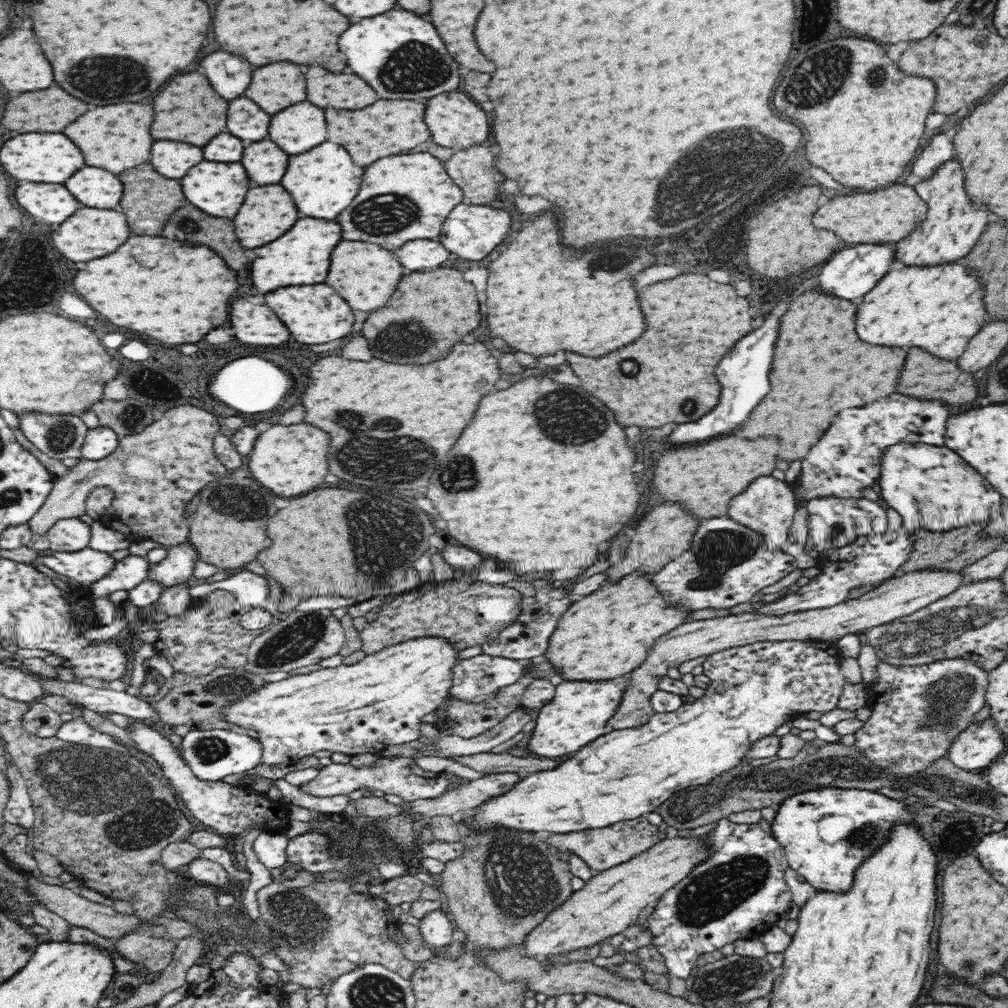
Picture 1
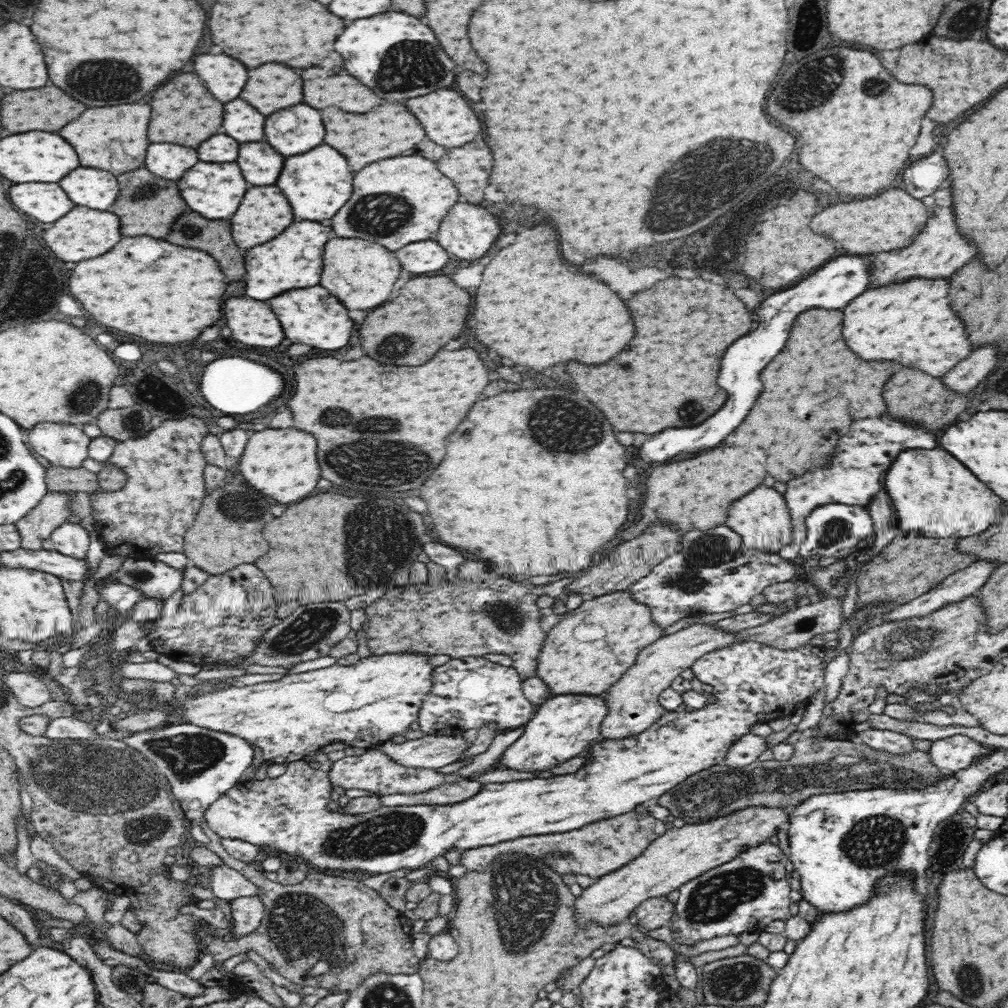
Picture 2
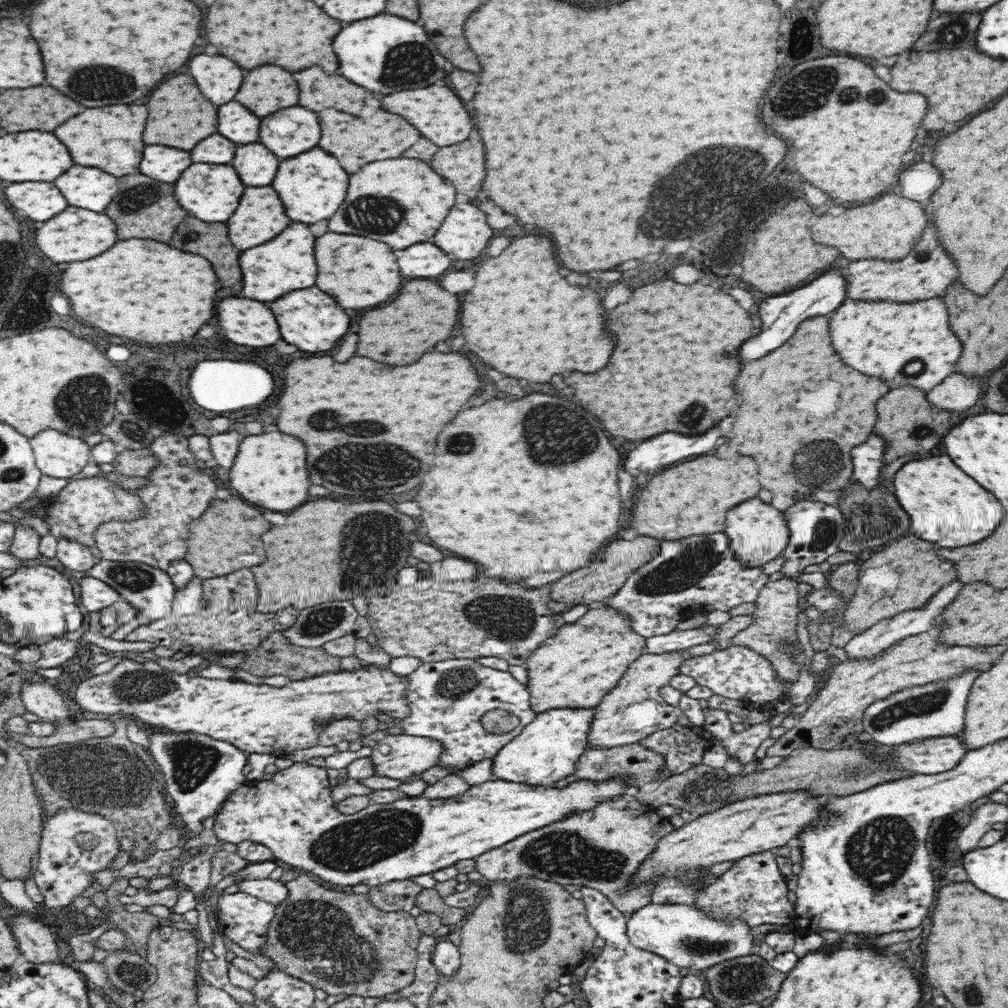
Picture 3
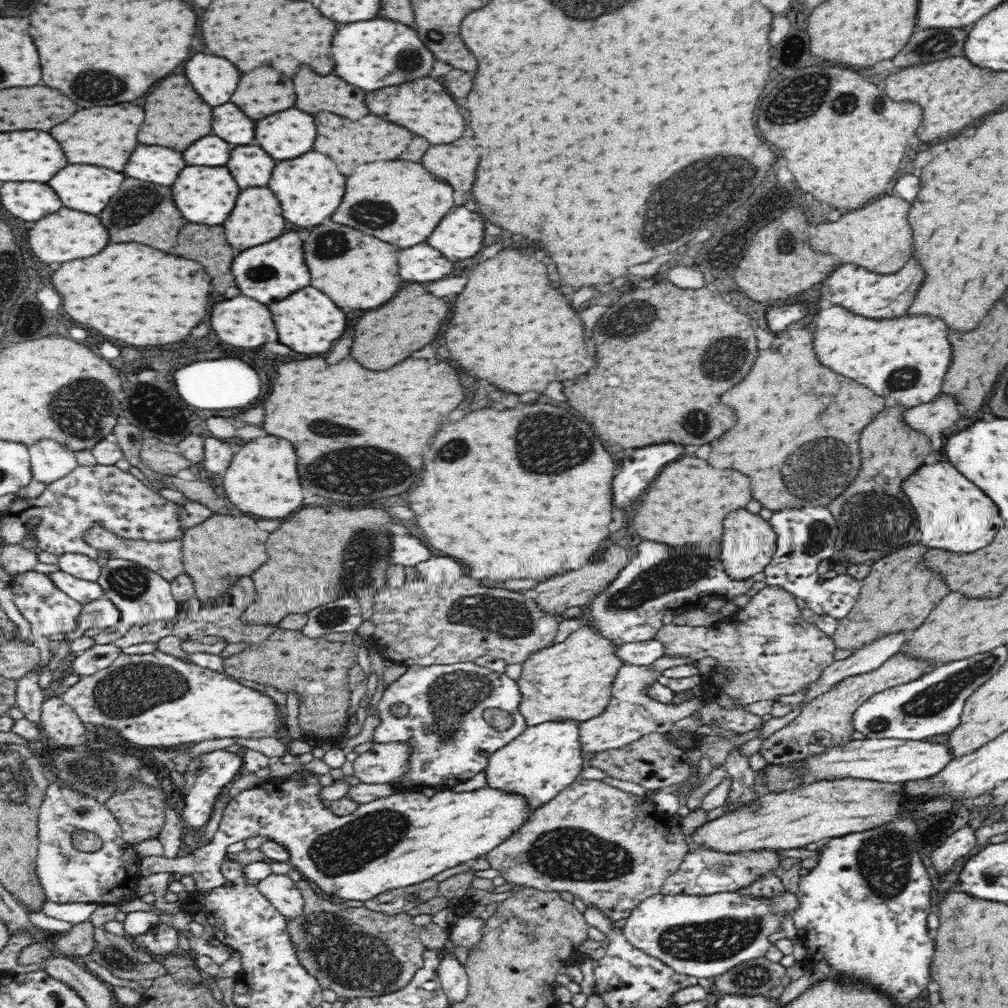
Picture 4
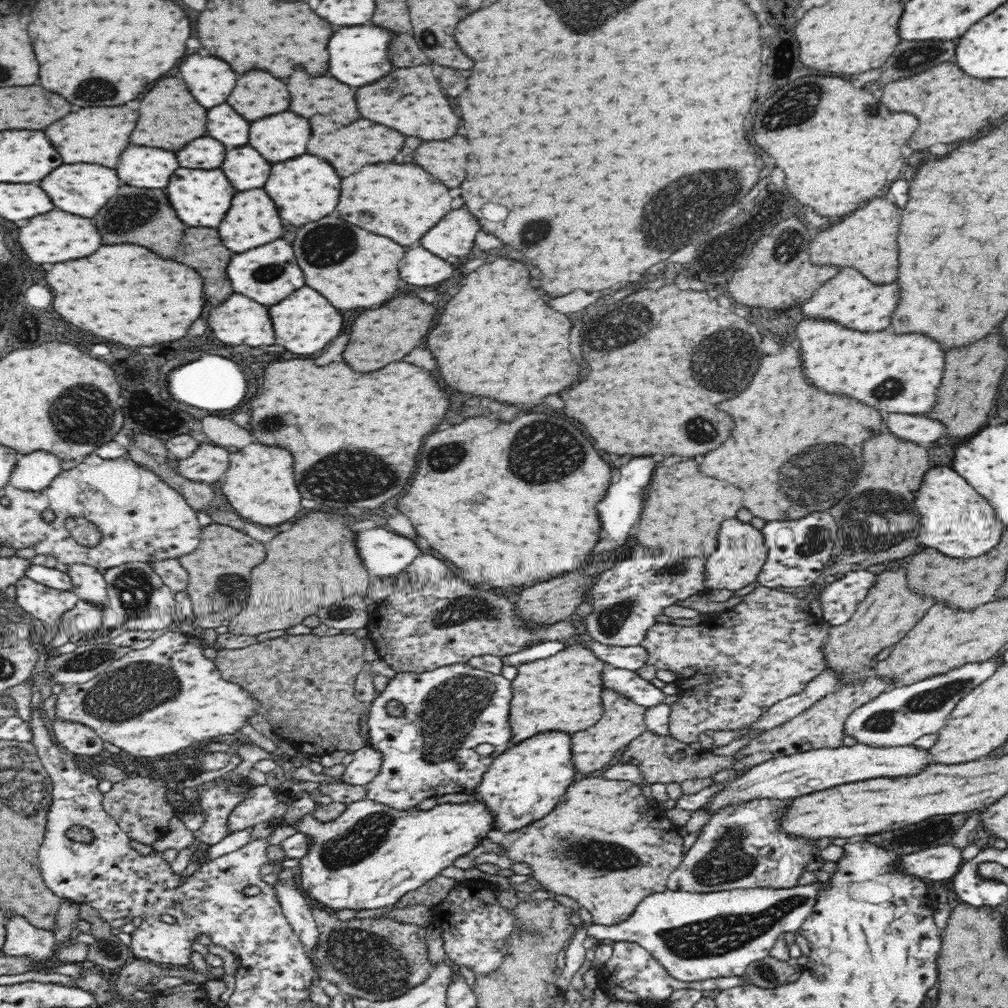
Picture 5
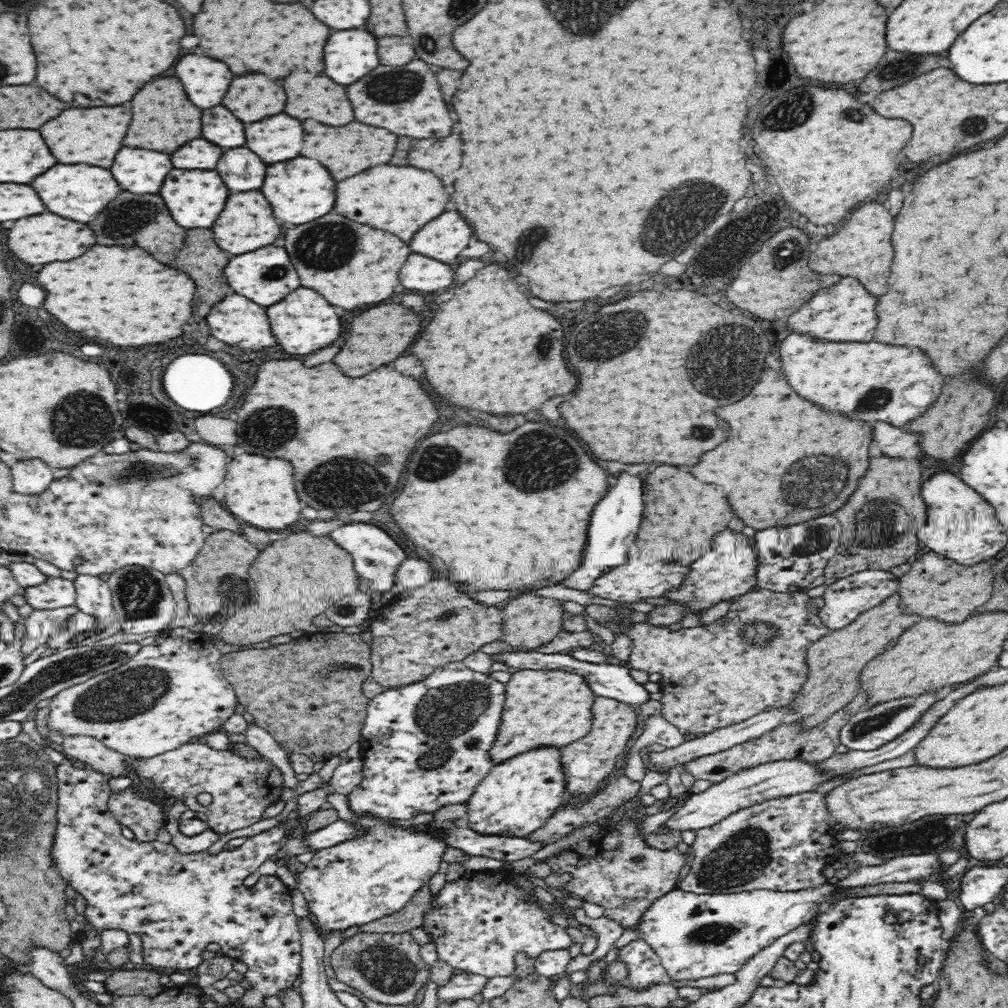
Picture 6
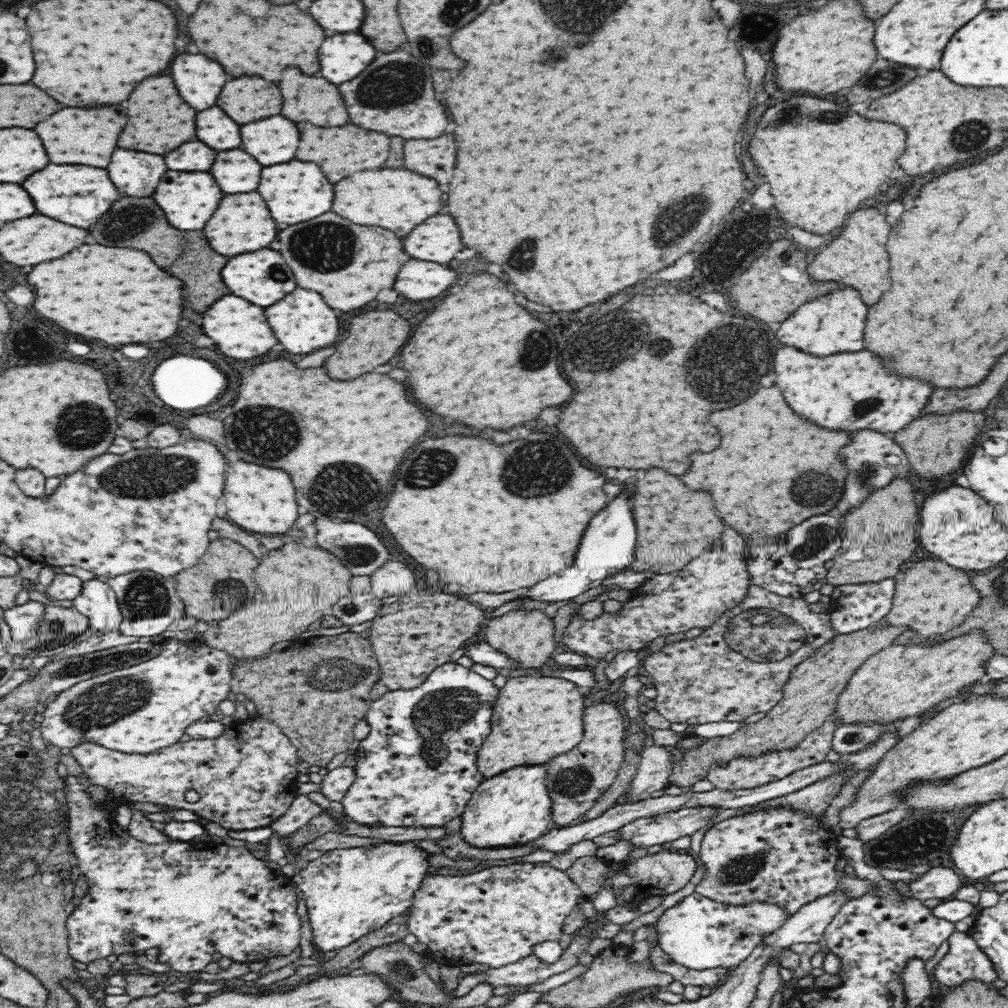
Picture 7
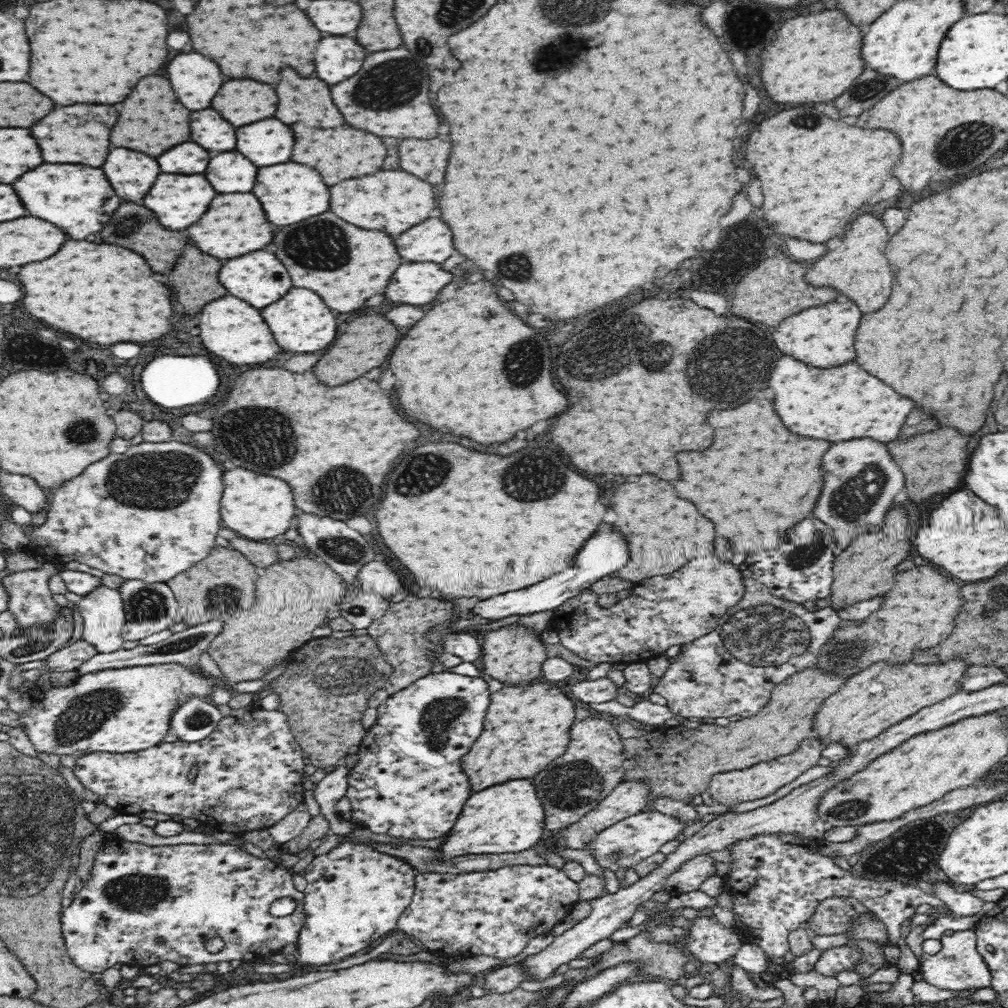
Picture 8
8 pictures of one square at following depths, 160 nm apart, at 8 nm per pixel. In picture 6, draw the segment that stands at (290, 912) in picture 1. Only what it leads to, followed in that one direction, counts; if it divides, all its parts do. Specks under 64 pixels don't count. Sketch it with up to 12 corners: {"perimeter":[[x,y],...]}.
{"perimeter":[[357,932],[331,954],[336,979],[408,1007],[430,968],[409,932]]}

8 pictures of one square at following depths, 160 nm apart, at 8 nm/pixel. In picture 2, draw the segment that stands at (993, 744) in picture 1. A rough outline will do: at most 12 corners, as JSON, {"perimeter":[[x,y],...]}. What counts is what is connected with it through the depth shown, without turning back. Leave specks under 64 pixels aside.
{"perimeter":[[954,734],[934,742],[929,759],[951,774],[993,748]]}

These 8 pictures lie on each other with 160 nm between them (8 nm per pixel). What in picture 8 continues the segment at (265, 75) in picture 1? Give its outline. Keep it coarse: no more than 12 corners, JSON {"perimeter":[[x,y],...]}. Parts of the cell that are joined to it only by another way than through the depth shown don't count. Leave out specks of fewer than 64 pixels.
{"perimeter":[[232,80],[210,108],[246,126],[274,116],[276,92]]}

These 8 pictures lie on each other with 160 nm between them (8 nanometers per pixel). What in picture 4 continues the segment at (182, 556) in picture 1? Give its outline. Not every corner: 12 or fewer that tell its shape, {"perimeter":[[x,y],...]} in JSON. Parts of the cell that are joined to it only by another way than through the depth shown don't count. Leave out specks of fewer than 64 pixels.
{"perimeter":[[112,558],[98,580],[120,624],[171,621],[170,582],[144,565]]}

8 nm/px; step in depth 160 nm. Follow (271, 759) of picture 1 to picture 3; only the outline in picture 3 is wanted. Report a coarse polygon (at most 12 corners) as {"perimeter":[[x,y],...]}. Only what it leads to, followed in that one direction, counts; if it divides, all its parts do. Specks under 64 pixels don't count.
{"perimeter":[[124,660],[78,685],[130,714],[275,758],[334,722],[409,716],[406,675],[369,664],[281,688]]}

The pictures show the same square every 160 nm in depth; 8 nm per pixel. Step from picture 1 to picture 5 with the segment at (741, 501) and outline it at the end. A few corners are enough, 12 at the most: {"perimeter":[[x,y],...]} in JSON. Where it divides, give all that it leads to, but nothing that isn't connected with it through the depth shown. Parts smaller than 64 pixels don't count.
{"perimeter":[[728,520],[704,562],[703,592],[756,582],[760,530]]}

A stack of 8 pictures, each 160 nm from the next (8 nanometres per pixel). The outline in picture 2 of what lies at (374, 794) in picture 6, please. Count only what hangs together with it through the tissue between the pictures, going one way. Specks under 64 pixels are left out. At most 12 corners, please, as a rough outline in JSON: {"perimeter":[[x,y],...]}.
{"perimeter":[[483,656],[433,668],[424,735],[534,716],[519,672]]}

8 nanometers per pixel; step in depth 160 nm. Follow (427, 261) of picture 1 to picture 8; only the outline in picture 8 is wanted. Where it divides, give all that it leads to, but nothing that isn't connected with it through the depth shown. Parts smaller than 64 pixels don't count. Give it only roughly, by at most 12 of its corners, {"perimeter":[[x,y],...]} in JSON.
{"perimeter":[[400,264],[384,298],[428,304],[452,280],[440,264]]}

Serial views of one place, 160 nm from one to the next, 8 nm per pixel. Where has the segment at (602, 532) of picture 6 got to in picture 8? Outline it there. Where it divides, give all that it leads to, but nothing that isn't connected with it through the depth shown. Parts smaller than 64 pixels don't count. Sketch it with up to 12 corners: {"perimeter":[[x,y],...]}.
{"perimeter":[[614,532],[596,534],[576,564],[540,584],[480,600],[488,622],[558,608],[628,562]]}

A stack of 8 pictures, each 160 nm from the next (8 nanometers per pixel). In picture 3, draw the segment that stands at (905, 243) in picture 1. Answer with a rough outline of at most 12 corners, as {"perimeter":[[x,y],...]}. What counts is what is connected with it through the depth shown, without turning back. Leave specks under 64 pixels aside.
{"perimeter":[[936,232],[903,259],[852,261],[845,298],[942,296],[956,268]]}

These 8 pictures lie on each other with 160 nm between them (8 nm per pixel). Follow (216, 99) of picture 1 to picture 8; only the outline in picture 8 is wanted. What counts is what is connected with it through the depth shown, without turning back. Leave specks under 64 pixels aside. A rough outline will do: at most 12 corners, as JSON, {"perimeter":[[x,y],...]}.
{"perimeter":[[162,76],[122,100],[114,148],[162,154],[190,140],[188,110]]}

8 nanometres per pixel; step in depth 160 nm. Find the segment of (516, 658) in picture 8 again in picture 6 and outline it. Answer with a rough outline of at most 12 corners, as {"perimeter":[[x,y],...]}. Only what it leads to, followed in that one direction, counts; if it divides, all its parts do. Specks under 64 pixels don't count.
{"perimeter":[[520,591],[502,612],[500,640],[538,651],[563,629],[562,601]]}

